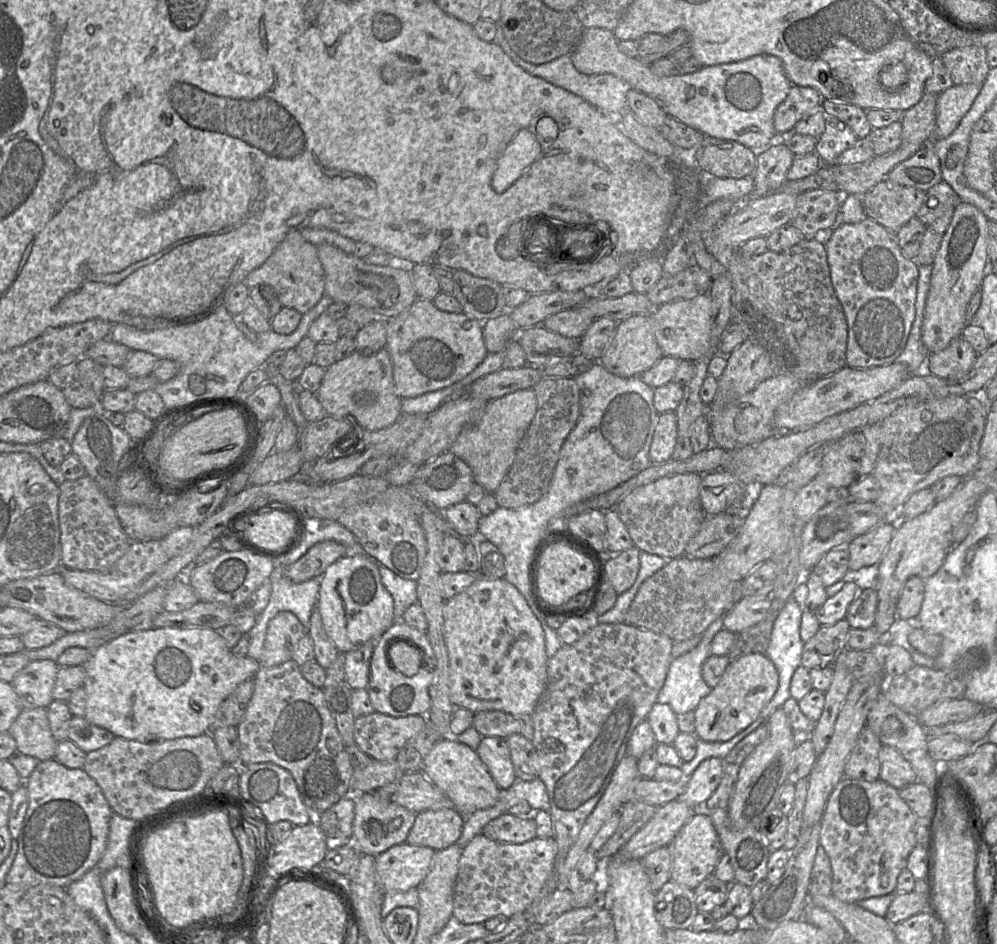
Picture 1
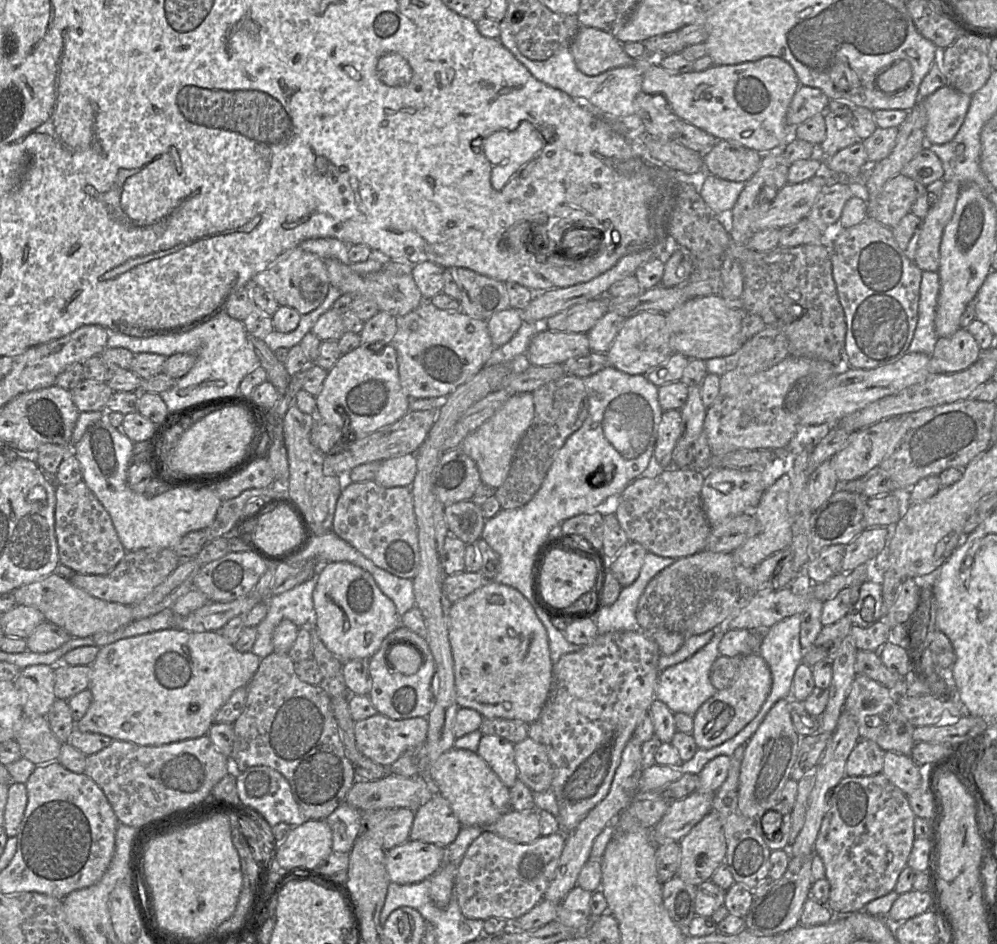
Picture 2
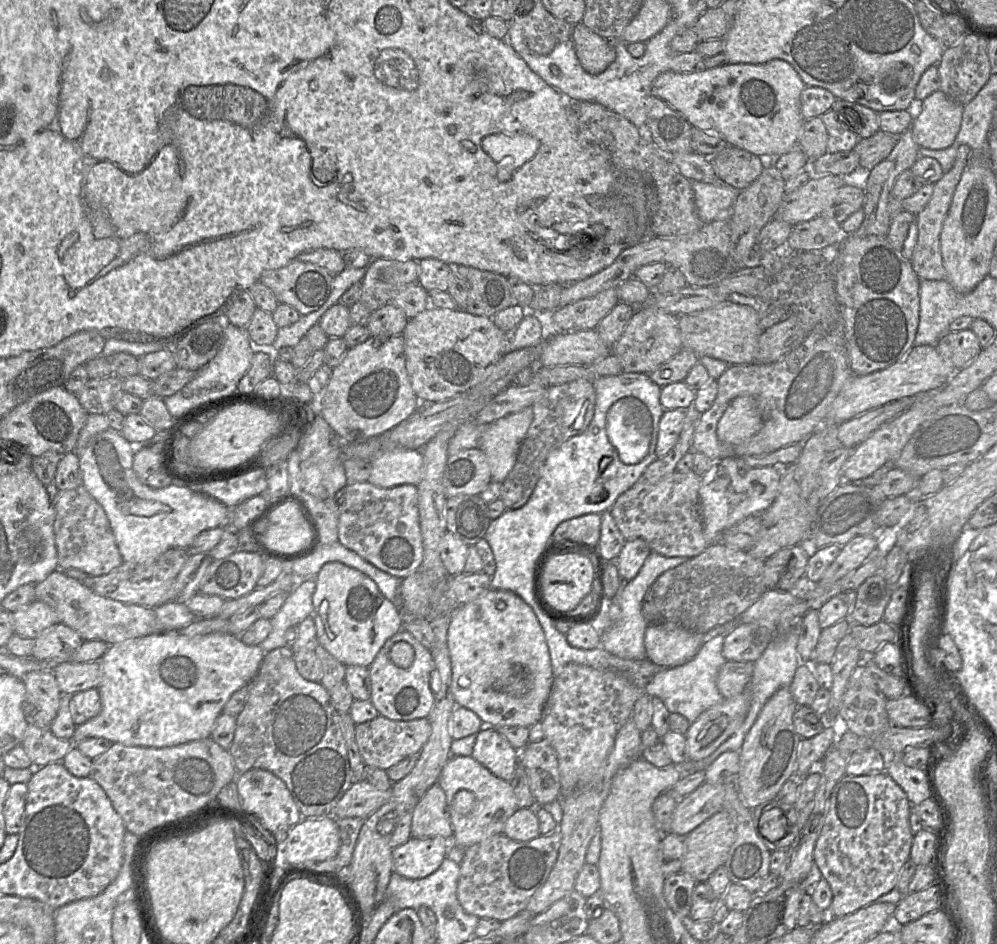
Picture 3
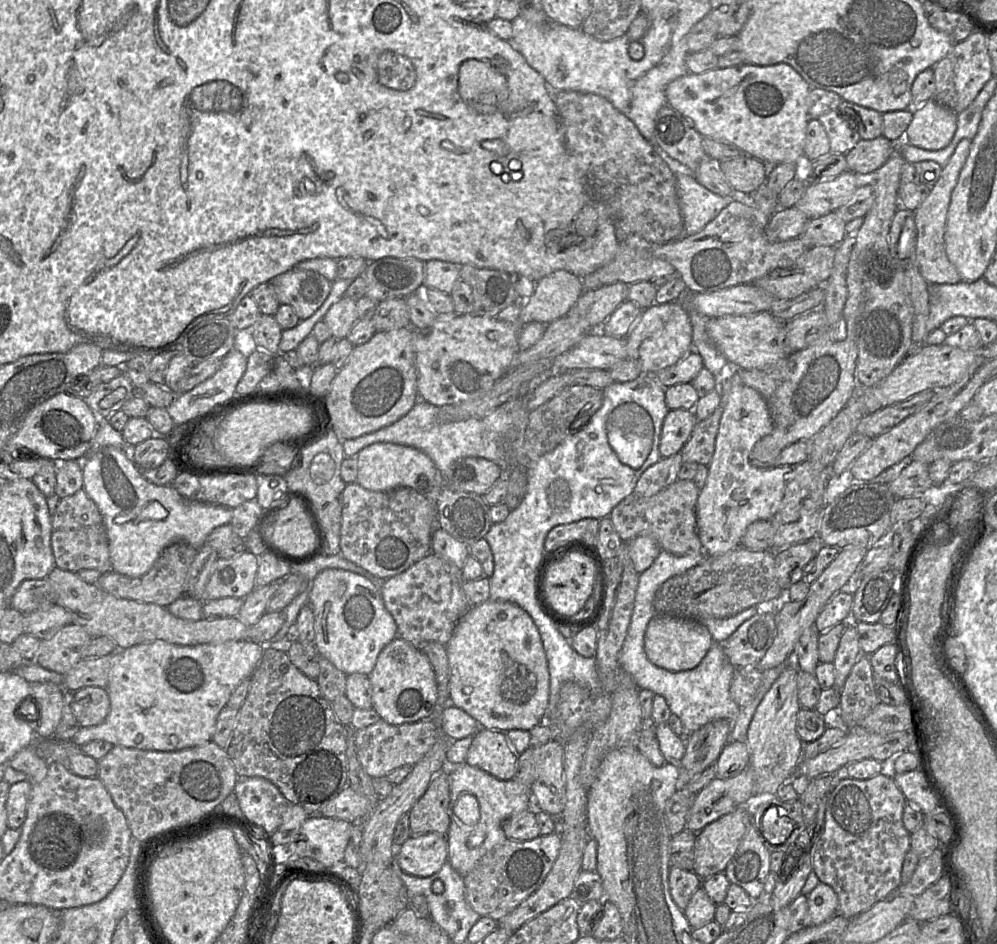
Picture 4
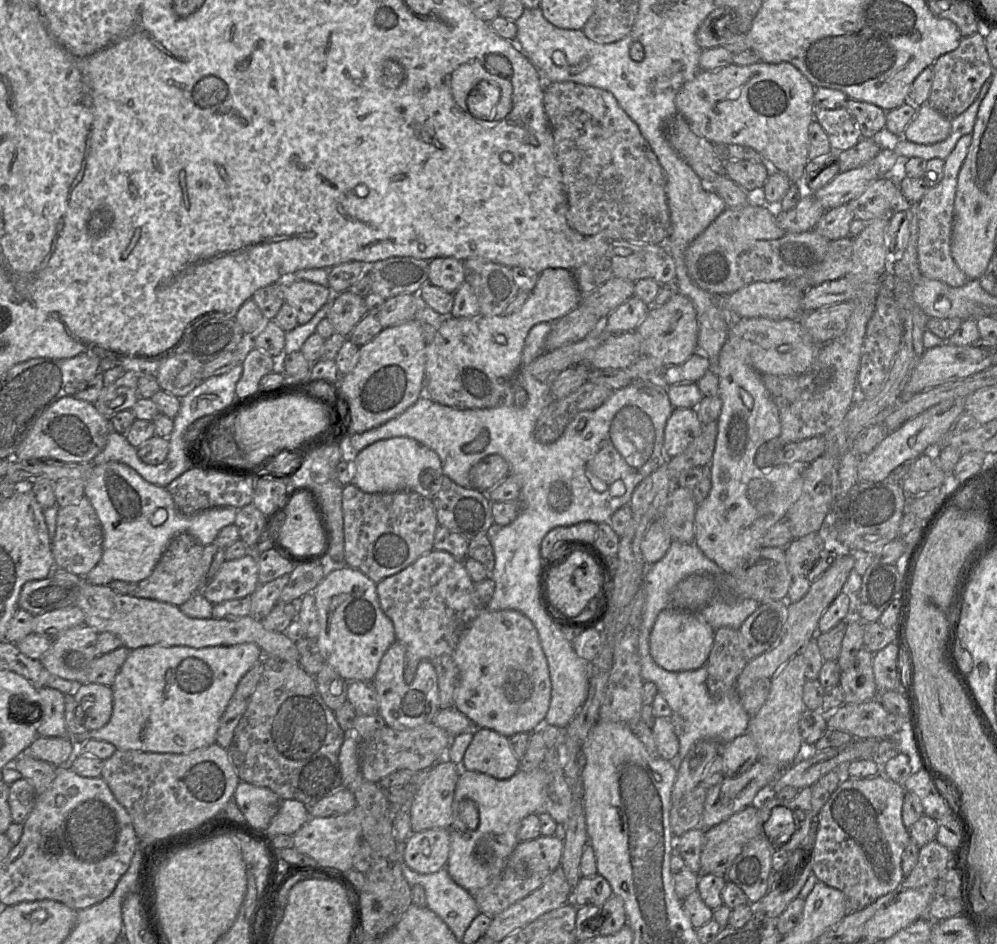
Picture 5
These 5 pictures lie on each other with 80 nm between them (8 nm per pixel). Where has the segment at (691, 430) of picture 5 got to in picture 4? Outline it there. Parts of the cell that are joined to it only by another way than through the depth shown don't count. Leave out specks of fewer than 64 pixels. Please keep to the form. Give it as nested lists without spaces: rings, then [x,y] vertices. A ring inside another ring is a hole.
[[[669,410],[662,425],[659,444],[659,452],[662,458],[681,452],[697,421],[693,410]]]

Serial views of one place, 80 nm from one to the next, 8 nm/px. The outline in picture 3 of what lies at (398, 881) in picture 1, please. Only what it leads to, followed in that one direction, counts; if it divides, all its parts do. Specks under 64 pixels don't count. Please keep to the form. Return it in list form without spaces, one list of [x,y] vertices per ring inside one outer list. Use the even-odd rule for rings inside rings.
[[[411,837],[393,849],[393,872],[408,879],[425,878],[441,866],[448,849],[449,841],[442,837]]]

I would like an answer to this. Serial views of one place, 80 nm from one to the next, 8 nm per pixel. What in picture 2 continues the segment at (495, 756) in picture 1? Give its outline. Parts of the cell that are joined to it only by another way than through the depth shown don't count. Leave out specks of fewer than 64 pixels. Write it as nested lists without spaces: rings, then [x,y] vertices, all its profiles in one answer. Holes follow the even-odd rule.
[[[483,735],[476,753],[511,789],[518,780],[514,744],[498,735]]]

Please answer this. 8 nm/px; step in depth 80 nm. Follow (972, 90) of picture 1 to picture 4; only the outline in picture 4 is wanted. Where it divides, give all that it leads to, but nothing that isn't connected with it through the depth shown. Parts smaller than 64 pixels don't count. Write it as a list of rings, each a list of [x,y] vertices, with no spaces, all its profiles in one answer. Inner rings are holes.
[[[929,99],[914,109],[904,139],[911,145],[939,150],[952,140],[957,129],[958,114],[936,100]]]

